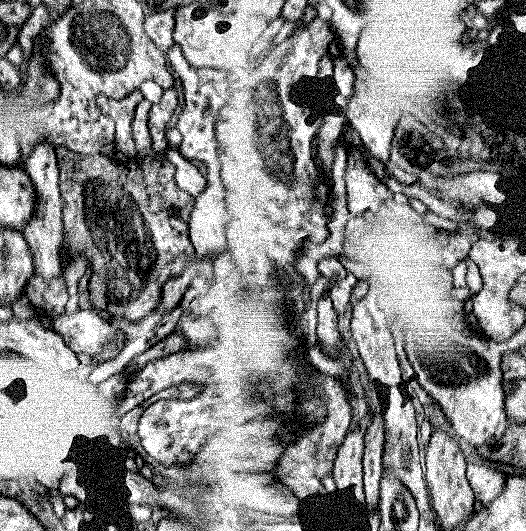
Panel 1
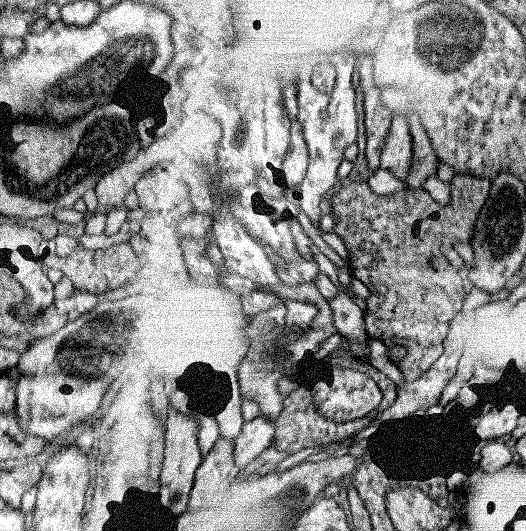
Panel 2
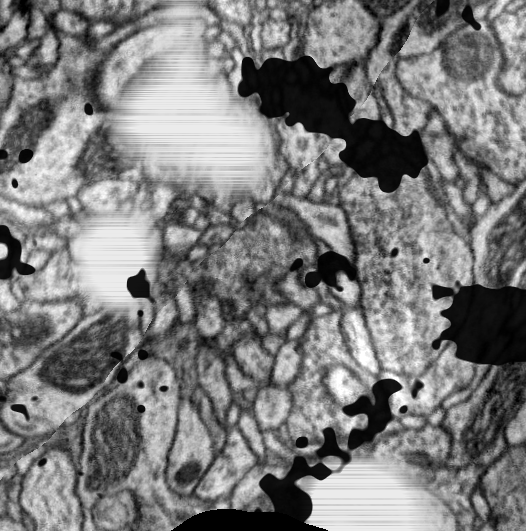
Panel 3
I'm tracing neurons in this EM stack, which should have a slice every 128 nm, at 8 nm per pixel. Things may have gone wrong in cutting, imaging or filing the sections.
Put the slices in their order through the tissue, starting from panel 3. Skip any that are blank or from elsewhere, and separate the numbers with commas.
3, 2, 1

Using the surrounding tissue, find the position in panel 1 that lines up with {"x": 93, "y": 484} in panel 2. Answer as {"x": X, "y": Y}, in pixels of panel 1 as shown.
{"x": 426, "y": 488}

